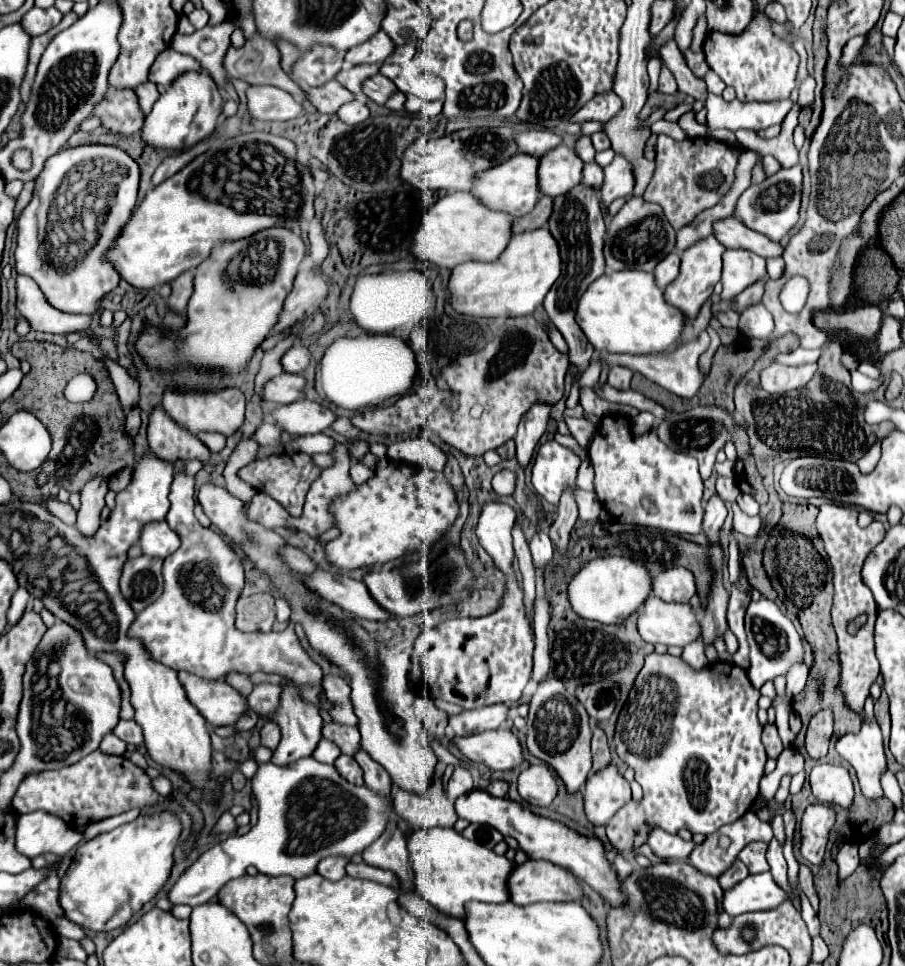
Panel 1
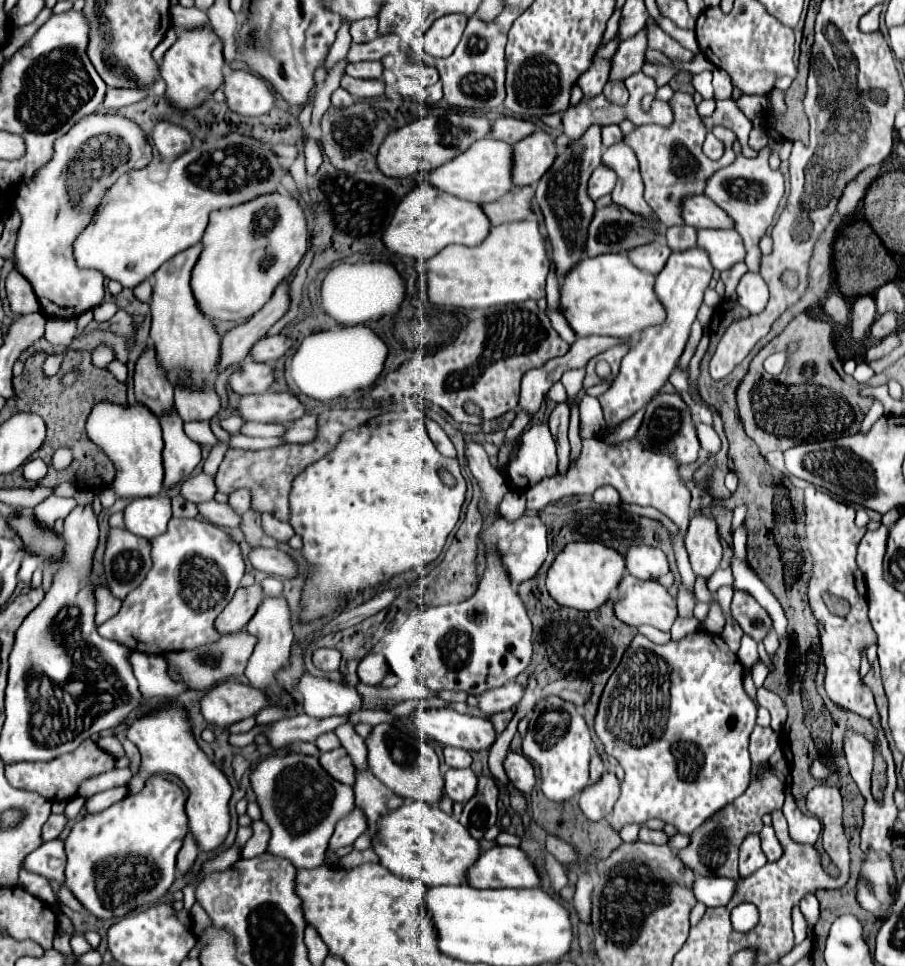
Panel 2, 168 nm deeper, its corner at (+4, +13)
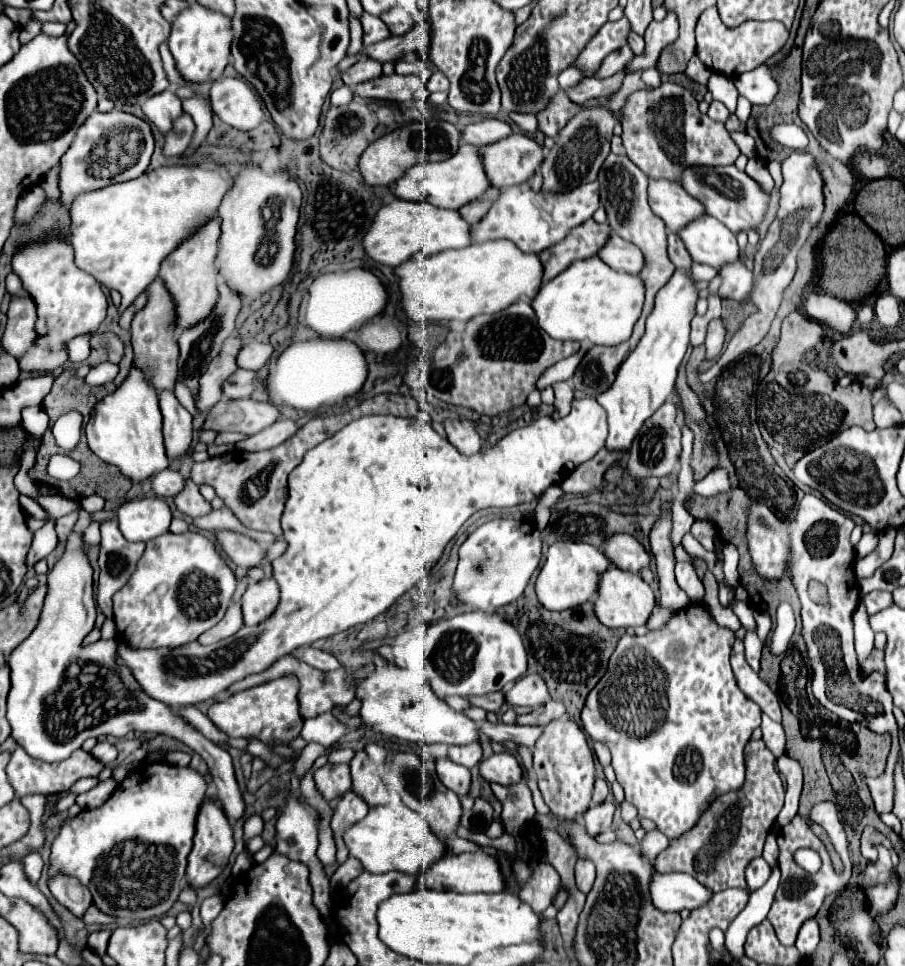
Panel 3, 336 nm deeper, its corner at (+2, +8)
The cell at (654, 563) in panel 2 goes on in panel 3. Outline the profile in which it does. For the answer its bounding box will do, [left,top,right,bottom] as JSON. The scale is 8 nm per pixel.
[603,534,649,572]

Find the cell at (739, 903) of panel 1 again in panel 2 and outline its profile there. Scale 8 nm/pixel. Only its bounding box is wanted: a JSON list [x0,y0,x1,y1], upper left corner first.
[693,877,737,907]

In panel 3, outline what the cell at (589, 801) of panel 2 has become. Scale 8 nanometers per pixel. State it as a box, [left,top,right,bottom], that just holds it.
[583,800,615,836]

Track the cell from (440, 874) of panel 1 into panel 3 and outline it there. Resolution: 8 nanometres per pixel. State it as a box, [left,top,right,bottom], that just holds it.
[343,800,445,876]

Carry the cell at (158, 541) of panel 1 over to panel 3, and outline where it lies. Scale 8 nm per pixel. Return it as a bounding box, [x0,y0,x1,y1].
[117,498,171,542]

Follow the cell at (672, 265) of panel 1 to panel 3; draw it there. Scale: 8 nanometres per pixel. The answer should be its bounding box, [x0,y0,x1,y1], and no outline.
[597,234,643,274]

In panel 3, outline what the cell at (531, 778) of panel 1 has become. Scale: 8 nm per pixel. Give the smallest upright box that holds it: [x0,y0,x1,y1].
[479,752,523,786]

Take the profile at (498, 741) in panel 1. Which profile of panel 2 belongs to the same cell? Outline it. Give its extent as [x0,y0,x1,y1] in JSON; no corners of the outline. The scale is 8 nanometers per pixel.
[413,709,497,751]

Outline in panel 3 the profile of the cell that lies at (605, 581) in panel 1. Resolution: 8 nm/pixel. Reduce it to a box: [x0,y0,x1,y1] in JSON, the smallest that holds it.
[535,540,609,610]

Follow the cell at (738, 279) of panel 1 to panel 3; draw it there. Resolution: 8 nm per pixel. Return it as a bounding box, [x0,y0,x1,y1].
[679,214,739,268]

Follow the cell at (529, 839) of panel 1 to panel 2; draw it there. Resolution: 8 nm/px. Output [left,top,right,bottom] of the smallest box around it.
[445,769,477,803]

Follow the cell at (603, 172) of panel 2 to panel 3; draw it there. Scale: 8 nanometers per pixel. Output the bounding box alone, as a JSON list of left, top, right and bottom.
[471,182,599,254]

